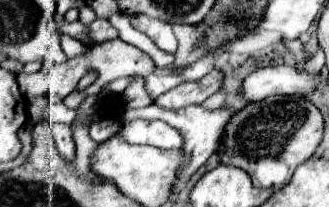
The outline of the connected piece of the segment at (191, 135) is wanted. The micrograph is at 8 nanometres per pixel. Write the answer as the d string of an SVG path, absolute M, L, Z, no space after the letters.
M150 103L148 107L140 107L140 109L126 109L122 121L130 123L132 119L160 119L166 121L168 125L172 125L174 129L178 129L184 135L184 165L180 169L180 177L178 177L178 187L182 187L194 173L198 167L202 167L210 155L218 153L218 147L222 143L224 137L224 127L228 125L228 121L232 119L234 111L230 111L228 107L222 109L204 109L202 105L188 105L182 109L160 109L156 103Z

